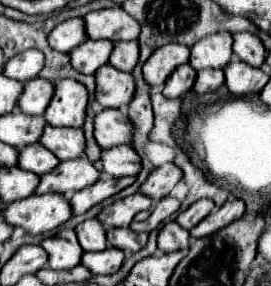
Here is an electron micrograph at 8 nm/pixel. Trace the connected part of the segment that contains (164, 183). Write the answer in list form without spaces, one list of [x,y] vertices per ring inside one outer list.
[[[164,164],[164,166],[158,166],[150,178],[142,184],[140,192],[150,196],[154,202],[162,200],[164,196],[170,194],[170,190],[182,180],[182,170],[176,166],[176,164]]]

